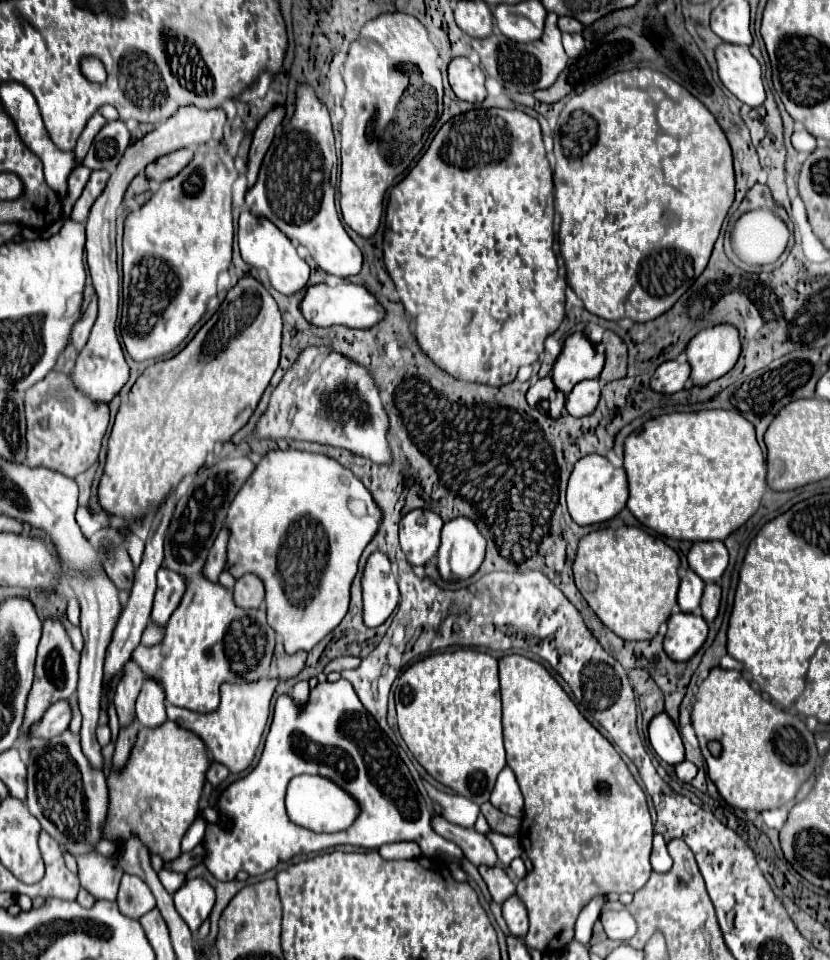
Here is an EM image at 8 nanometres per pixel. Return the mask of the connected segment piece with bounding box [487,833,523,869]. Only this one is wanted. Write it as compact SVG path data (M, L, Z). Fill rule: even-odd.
M487 833L487 839L489 839L491 845L497 849L499 863L501 863L505 869L509 869L511 861L523 853L521 843L519 843L519 837L507 837L507 835L501 835L501 833Z

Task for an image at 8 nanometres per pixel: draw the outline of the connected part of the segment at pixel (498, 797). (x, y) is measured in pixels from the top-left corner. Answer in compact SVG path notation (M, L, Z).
M505 767L499 773L495 789L491 793L491 805L497 807L499 811L503 811L505 815L511 815L511 817L523 815L524 798L511 767Z

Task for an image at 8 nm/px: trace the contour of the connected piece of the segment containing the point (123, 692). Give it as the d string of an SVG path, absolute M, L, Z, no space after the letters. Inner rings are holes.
M129 661L123 671L125 671L125 675L117 683L113 701L115 701L117 715L119 715L119 725L129 727L135 721L135 701L139 697L139 689L141 689L145 677L133 661Z

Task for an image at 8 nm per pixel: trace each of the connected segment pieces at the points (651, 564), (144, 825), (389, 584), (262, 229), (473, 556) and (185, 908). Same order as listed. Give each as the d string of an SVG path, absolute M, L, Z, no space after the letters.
M617 527L617 529L599 529L587 533L577 547L577 555L573 561L573 577L575 585L589 603L589 607L595 611L595 615L601 619L605 627L609 627L615 635L619 635L625 641L641 641L641 639L653 639L657 635L657 629L663 621L669 619L673 605L677 603L677 589L679 589L679 557L677 553L665 545L657 535L651 535L639 527Z
M167 721L159 729L147 729L141 727L135 747L131 751L127 767L117 775L111 771L111 777L107 779L109 787L109 817L105 823L105 839L119 843L125 843L129 833L137 833L139 839L149 847L151 855L159 853L165 861L171 861L181 855L181 839L185 837L187 829L193 825L199 813L199 799L203 793L203 785L207 781L207 769L211 765L211 759L205 751L205 745L201 737L195 737L195 733Z
M375 551L369 555L363 569L363 623L379 627L395 611L399 603L399 589L393 567L385 553Z
M243 211L239 217L239 235L237 237L239 237L239 249L241 249L243 261L255 269L263 269L267 273L271 285L279 293L291 295L307 285L309 265L297 255L289 237L283 235L271 221L263 219L263 217L255 217L249 211Z
M457 517L443 525L441 547L437 551L437 571L443 581L465 581L485 557L485 539L475 523Z
M187 879L173 899L183 921L191 927L191 931L197 931L215 905L215 889L205 879Z

